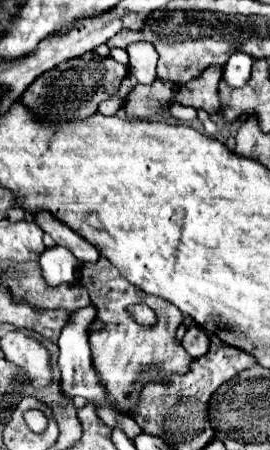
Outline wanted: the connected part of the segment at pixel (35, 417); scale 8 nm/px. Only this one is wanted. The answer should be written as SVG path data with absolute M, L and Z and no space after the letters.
M39 410L29 412L29 426L33 432L45 432L47 430L47 416Z

